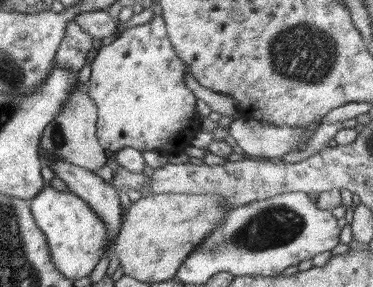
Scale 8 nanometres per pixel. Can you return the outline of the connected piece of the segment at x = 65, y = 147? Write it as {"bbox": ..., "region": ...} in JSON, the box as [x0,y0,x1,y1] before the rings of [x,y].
{"bbox":[40,83,107,172],"region":[[[82,83],[74,84],[72,93],[64,107],[57,116],[45,127],[40,140],[41,156],[65,159],[65,162],[79,166],[89,172],[97,172],[99,168],[107,164],[105,149],[99,144],[96,135],[96,122],[98,110],[93,99],[87,94]]]}

